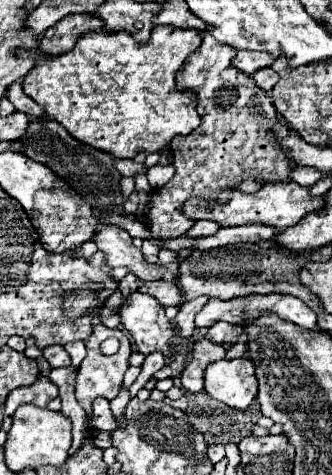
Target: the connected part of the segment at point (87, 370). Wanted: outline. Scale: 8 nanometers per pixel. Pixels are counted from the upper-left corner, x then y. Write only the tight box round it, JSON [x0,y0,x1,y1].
[76,316,132,424]

